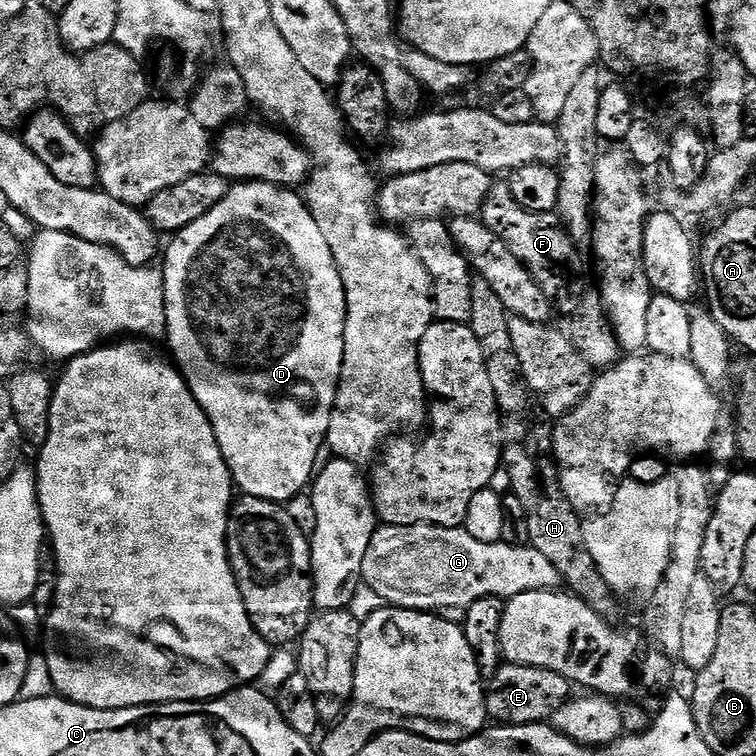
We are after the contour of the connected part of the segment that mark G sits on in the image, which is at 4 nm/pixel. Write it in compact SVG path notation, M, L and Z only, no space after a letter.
M433 524L377 527L372 535L370 550L366 550L366 562L362 562L363 583L379 595L385 605L394 608L413 608L415 612L435 613L444 607L467 609L478 598L497 596L505 602L523 592L547 592L561 587L558 570L538 550L531 546L516 547L505 544L483 544L459 528L439 528Z

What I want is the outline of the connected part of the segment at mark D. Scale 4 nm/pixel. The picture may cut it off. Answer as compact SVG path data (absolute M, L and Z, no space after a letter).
M257 180L233 183L226 198L222 198L222 202L218 202L210 214L198 218L198 222L190 222L190 226L175 233L169 240L172 241L168 244L162 271L168 323L166 341L172 347L171 359L184 375L188 389L202 406L206 418L210 418L224 461L232 471L233 485L245 496L277 502L292 500L309 487L317 471L316 459L320 456L320 447L323 449L328 439L330 414L336 401L336 388L340 385L340 371L344 361L346 294L340 271L334 262L334 254L330 254L330 246L326 246L326 238L322 230L318 230L318 222L314 222L312 211L308 209L305 197L299 191Z

